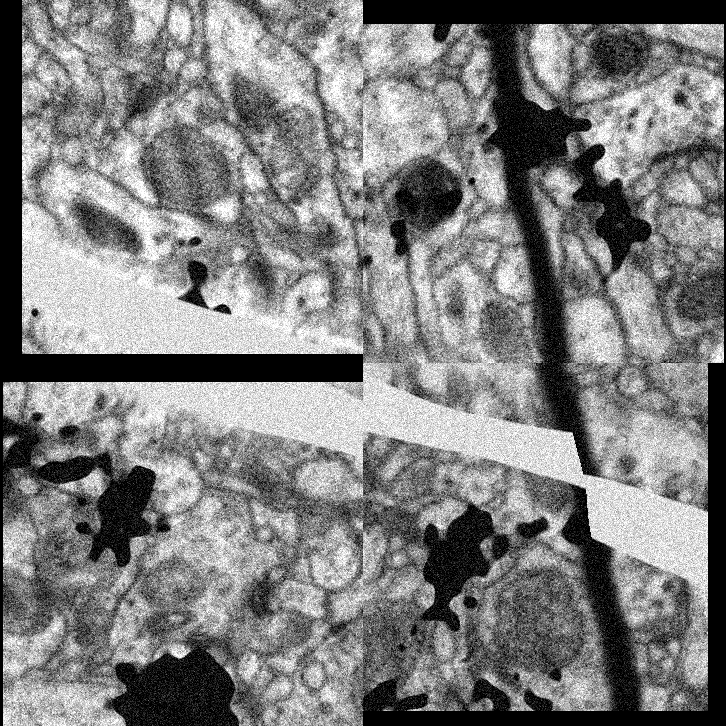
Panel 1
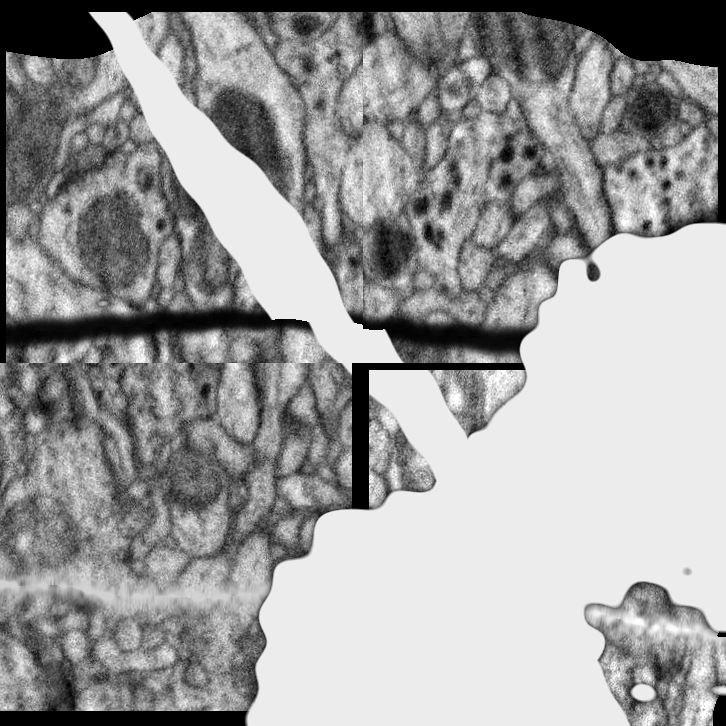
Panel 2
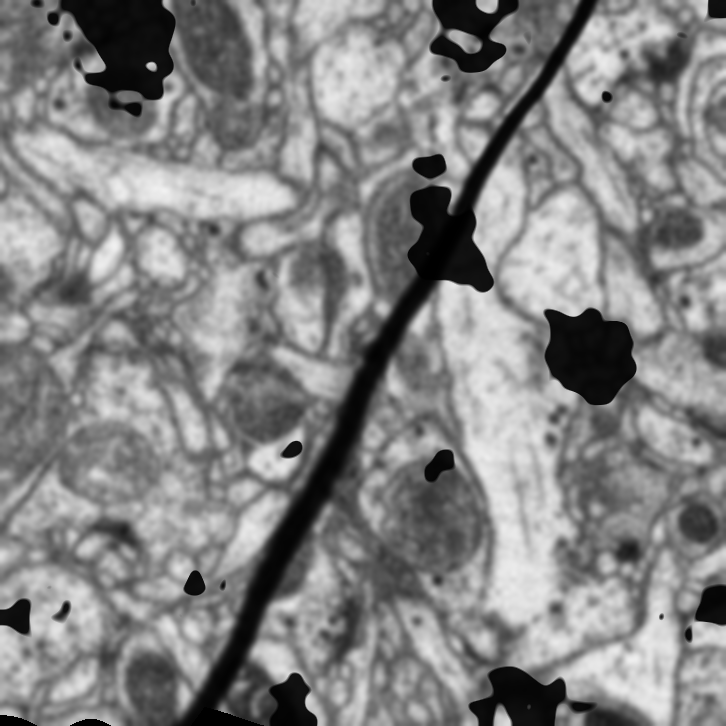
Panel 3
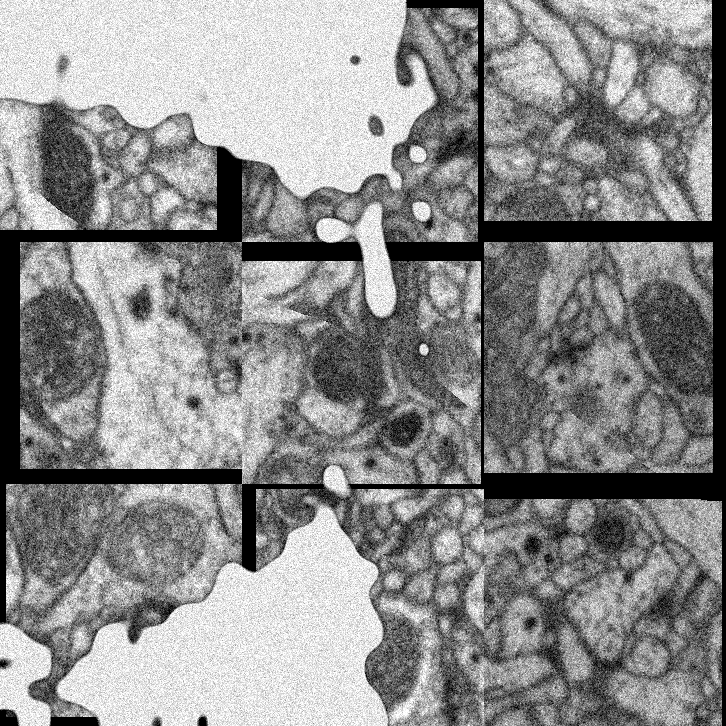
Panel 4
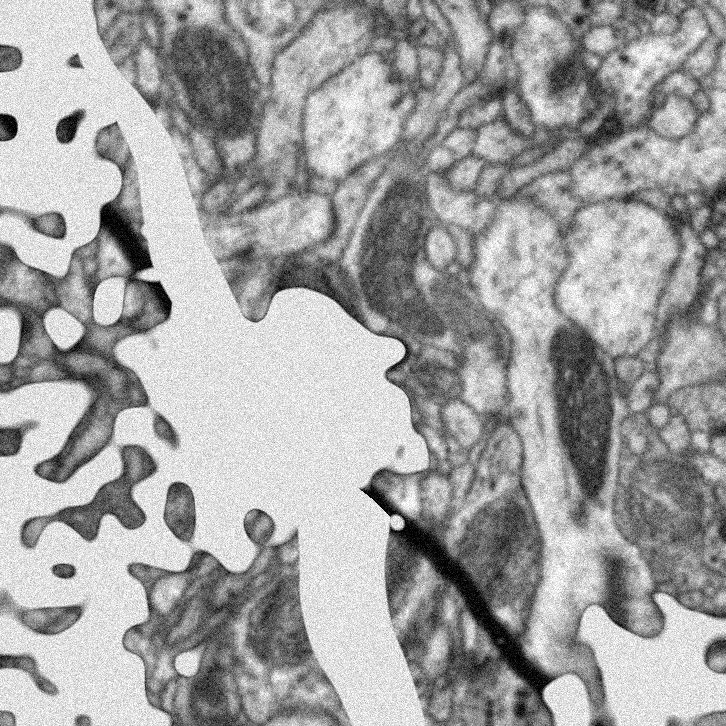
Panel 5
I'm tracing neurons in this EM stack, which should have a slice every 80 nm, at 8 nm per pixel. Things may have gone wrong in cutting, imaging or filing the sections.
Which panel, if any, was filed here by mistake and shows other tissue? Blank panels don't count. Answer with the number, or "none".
none

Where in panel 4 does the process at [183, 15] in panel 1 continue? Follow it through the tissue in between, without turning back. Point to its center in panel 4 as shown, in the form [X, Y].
[609, 292]

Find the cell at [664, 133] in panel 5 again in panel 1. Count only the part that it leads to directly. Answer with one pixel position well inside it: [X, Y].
[677, 187]

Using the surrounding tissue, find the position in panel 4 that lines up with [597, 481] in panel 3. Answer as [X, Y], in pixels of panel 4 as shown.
[209, 299]

